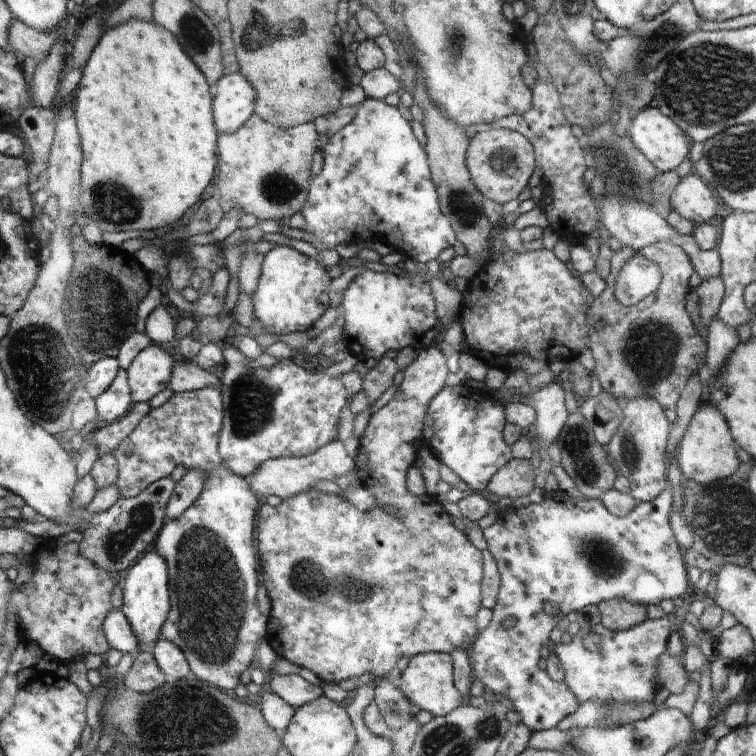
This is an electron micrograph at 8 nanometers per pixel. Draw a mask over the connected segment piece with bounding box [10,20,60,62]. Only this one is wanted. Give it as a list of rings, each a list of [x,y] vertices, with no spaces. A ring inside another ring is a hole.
[[[15,20],[10,40],[17,52],[26,56],[31,55],[40,62],[52,52],[54,44],[60,41],[56,33],[38,30],[22,20]]]

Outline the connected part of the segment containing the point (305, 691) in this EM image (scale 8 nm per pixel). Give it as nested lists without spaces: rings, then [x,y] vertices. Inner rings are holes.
[[[271,673],[268,678],[271,692],[295,709],[329,692],[323,686],[310,684],[302,676],[294,674]]]

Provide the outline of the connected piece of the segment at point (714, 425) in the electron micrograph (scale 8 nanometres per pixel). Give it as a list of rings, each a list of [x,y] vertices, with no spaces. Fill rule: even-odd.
[[[706,399],[701,402],[695,412],[686,433],[680,440],[676,459],[684,479],[692,480],[696,484],[716,484],[720,480],[730,479],[730,474],[740,464],[739,454],[734,454],[734,440],[732,440],[731,427],[726,417],[716,408],[716,405]]]

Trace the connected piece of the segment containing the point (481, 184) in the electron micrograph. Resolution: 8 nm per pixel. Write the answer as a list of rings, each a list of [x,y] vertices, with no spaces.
[[[490,128],[478,131],[468,140],[466,166],[474,186],[486,199],[506,204],[516,200],[518,194],[528,184],[528,178],[534,170],[534,152],[532,142],[523,133],[510,129]]]

